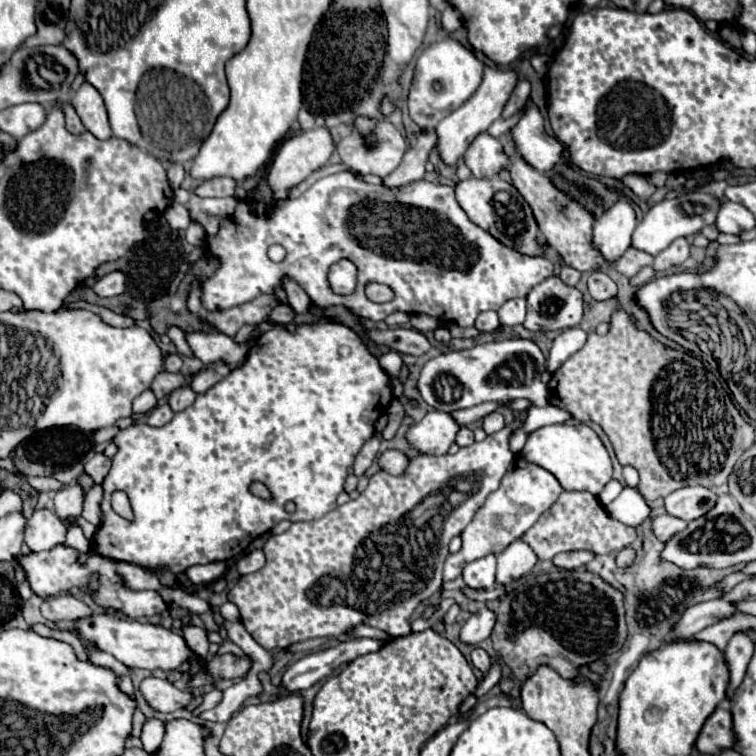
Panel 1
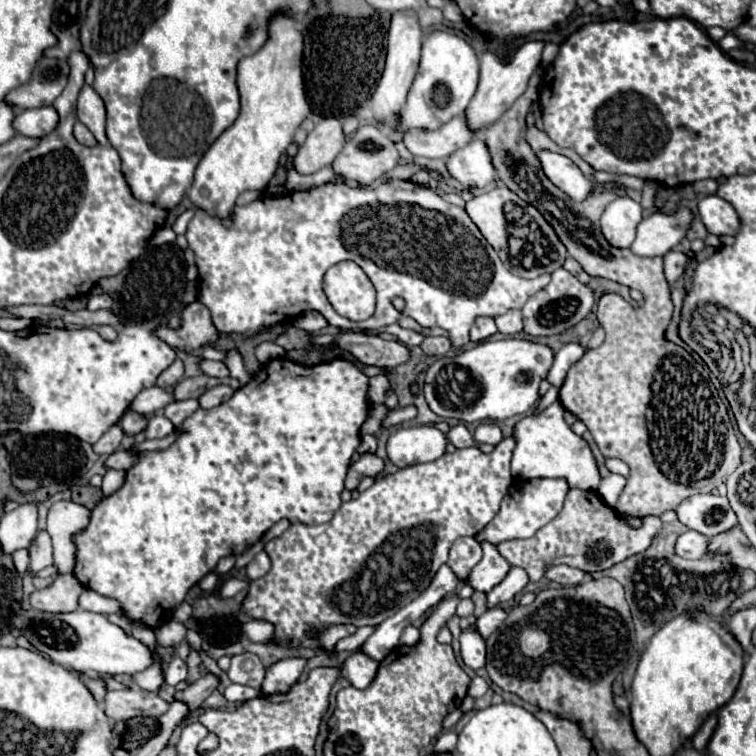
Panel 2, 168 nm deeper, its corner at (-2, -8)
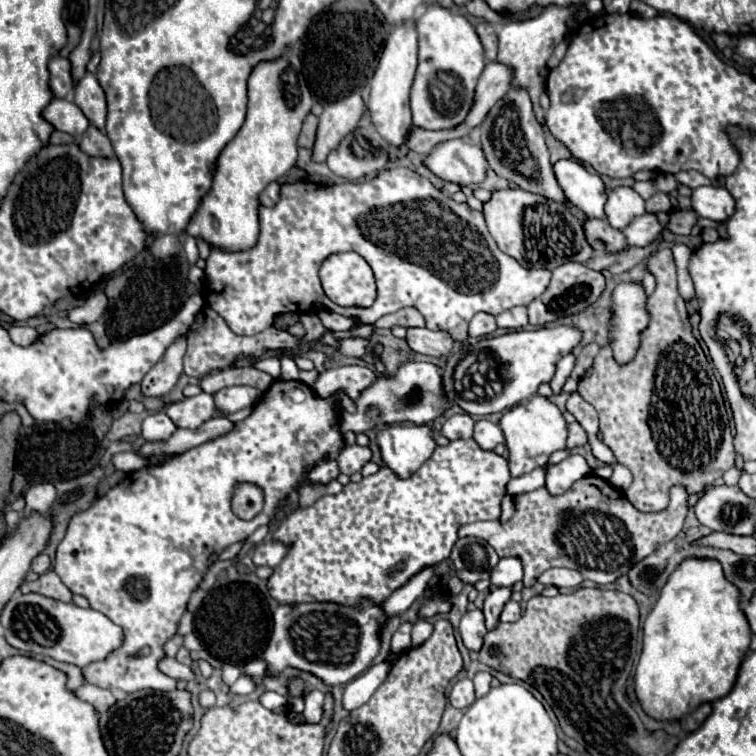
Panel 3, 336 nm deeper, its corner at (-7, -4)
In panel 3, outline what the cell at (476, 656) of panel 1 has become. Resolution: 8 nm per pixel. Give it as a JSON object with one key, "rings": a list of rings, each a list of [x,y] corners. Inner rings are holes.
{"rings":[[[481,610],[465,612],[465,616],[461,618],[459,634],[461,634],[463,644],[467,646],[467,650],[479,652],[479,648],[483,648],[483,636],[487,634],[483,612]]]}

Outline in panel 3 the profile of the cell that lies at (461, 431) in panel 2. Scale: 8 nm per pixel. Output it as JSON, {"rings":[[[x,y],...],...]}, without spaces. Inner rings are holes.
{"rings":[[[455,414],[455,416],[451,416],[451,418],[443,424],[441,432],[443,432],[443,436],[447,436],[449,440],[471,438],[471,436],[473,436],[473,426],[475,426],[475,422],[473,422],[473,418],[471,418],[469,414]]]}

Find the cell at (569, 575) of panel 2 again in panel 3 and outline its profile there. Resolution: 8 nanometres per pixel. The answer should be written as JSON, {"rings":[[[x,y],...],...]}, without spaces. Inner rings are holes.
{"rings":[[[549,568],[547,572],[543,572],[539,576],[539,582],[545,586],[567,586],[567,588],[575,588],[583,582],[581,572],[569,570],[569,568]]]}

